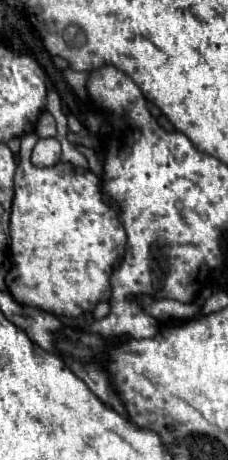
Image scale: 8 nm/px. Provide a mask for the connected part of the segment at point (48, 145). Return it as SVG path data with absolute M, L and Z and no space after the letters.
M40 138L32 150L32 164L38 168L50 168L60 162L62 150L56 138Z

